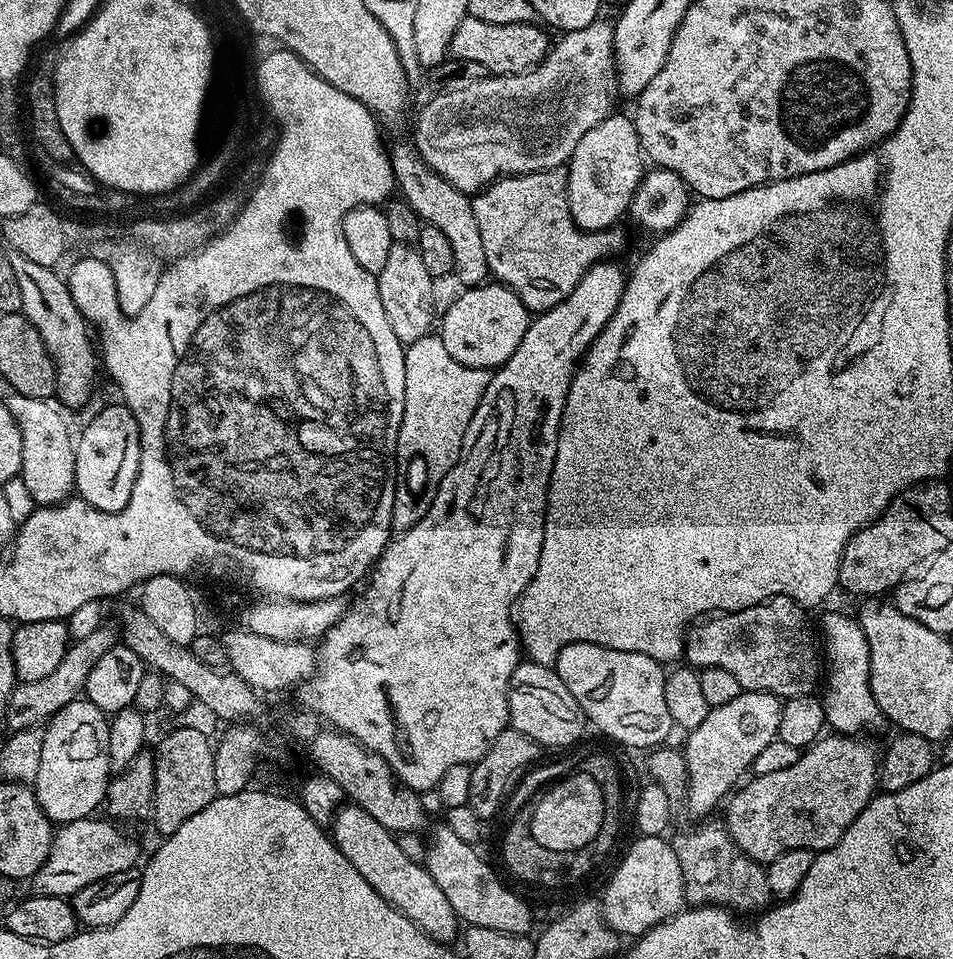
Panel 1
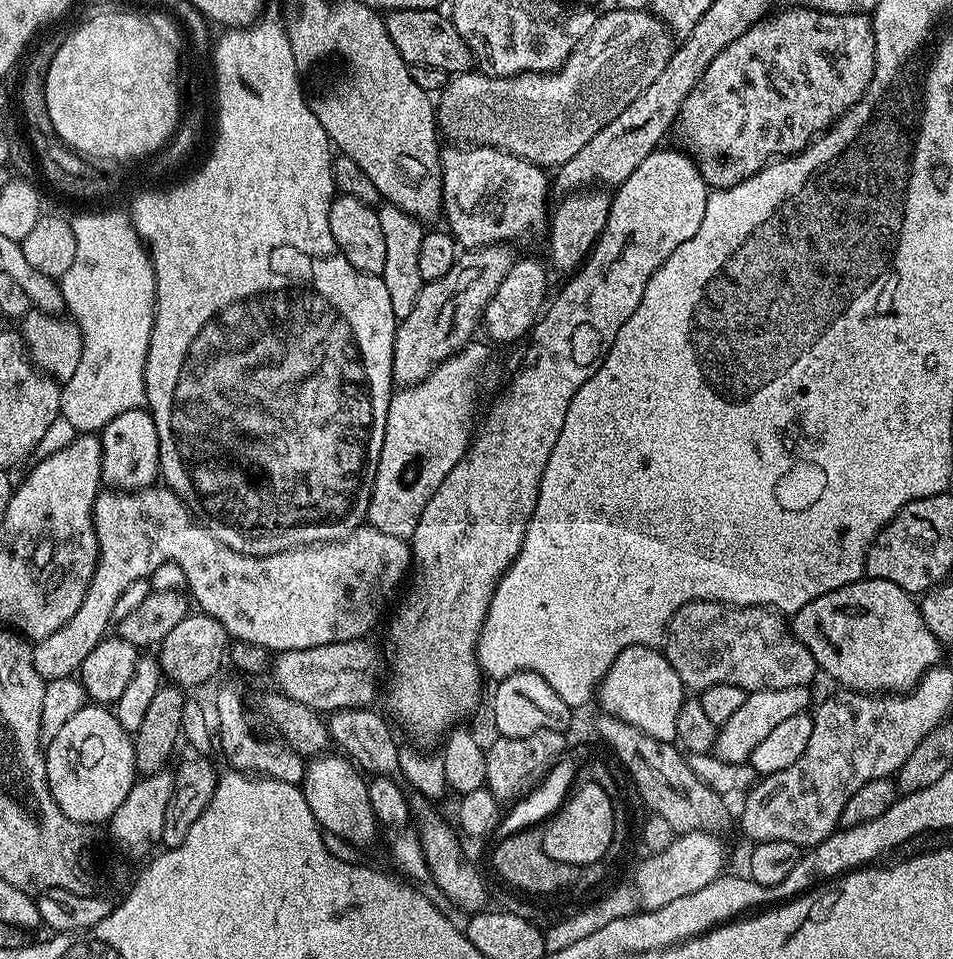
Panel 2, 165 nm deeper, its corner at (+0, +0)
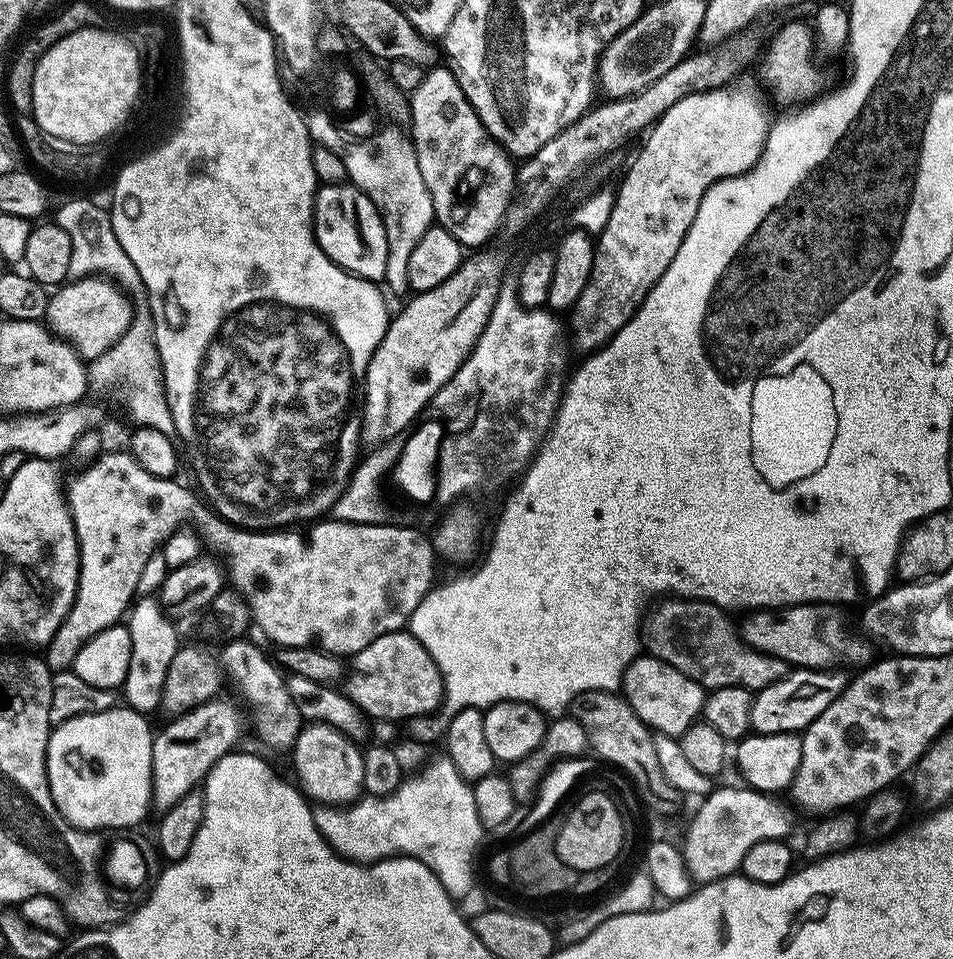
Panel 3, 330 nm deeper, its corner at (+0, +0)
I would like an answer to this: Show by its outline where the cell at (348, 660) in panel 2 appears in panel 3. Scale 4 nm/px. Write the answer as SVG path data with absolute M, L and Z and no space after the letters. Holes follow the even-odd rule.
M407 630L374 638L366 650L356 653L354 663L356 670L347 679L346 695L365 717L407 722L413 716L433 715L443 705L444 675L434 658L430 658L426 646Z

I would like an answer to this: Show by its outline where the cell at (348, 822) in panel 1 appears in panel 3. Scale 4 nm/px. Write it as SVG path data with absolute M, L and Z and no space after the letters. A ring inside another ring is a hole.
M308 722L303 725L290 753L292 764L296 767L295 779L309 801L343 806L351 804L364 792L364 753L351 738L347 731L327 723Z

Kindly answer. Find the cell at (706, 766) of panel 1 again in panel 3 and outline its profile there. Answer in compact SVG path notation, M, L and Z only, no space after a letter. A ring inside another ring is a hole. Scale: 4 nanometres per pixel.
M797 668L789 671L778 682L761 688L752 701L752 727L759 734L782 734L783 732L803 733L804 729L842 694L849 682L840 670L823 668Z

